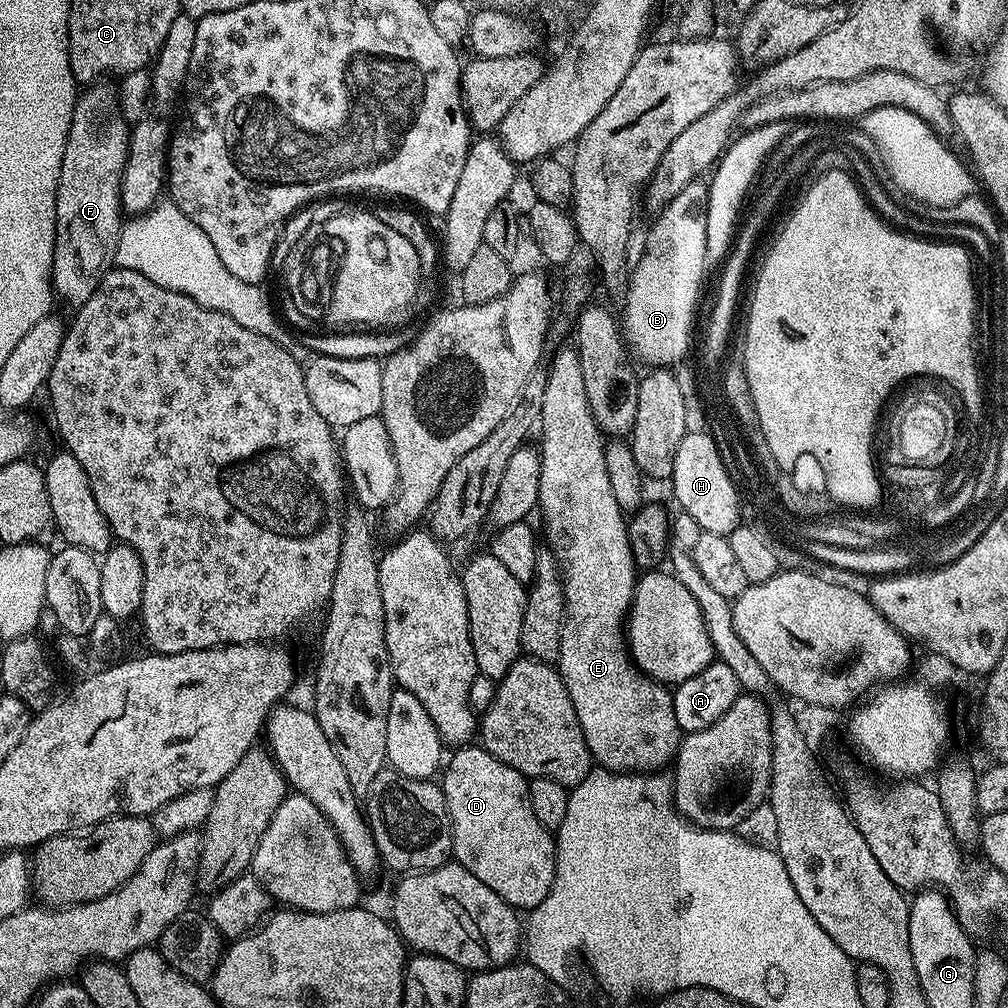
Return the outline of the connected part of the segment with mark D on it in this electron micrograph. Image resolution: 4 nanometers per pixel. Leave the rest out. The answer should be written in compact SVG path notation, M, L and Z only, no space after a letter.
M483 746L472 747L457 747L442 772L444 801L452 820L452 856L513 908L539 908L556 873L553 833L534 818L525 776L498 762Z

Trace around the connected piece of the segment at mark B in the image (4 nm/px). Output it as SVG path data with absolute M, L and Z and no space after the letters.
M697 178L692 180L682 190L680 194L675 196L666 207L661 208L658 215L655 217L656 220L652 224L652 229L648 232L648 245L644 248L644 257L635 264L631 269L630 275L626 280L626 291L623 293L624 296L624 322L622 318L622 336L626 341L627 347L633 352L636 351L646 363L652 364L648 366L676 366L680 359L688 352L688 343L692 340L692 319L696 316L696 303L700 300L700 287L704 284L704 268L708 264L706 258L706 210L708 209L708 184L703 179Z

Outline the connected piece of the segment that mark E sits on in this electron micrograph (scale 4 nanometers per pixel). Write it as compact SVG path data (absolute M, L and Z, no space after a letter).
M575 347L560 348L556 352L556 357L552 360L552 365L546 368L548 377L546 378L546 398L542 402L542 418L538 425L538 436L544 441L538 444L541 458L541 484L538 512L544 515L544 532L548 535L547 547L551 549L556 563L560 566L560 574L564 581L564 629L560 635L560 658L558 661L558 671L566 690L570 694L570 702L574 702L574 714L578 714L578 722L582 726L582 734L586 746L590 750L593 761L601 769L609 772L639 772L647 774L653 770L663 769L664 763L671 761L676 755L676 749L680 747L682 733L678 726L678 718L674 718L674 702L672 692L659 680L652 680L644 675L636 667L626 643L626 621L629 612L632 611L632 600L636 596L636 582L638 579L638 569L632 551L630 550L630 540L628 538L628 520L624 509L618 506L614 498L614 490L610 490L610 478L606 475L606 454L604 446L605 437L602 435L599 426L596 424L591 414L586 396L586 387L582 378L582 367L579 362L579 354Z

